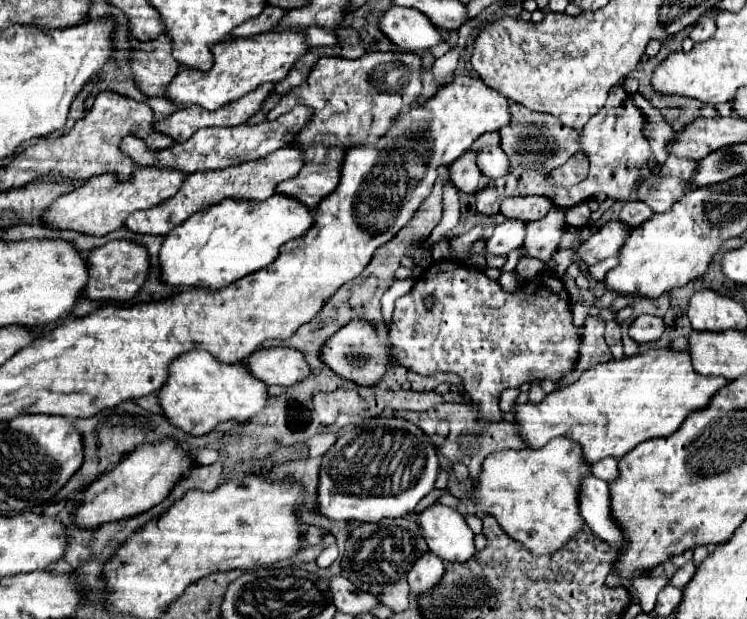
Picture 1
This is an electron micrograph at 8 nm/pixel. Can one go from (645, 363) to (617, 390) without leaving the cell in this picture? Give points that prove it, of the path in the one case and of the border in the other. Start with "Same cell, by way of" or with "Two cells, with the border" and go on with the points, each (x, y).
Same cell, by way of (614, 381)

